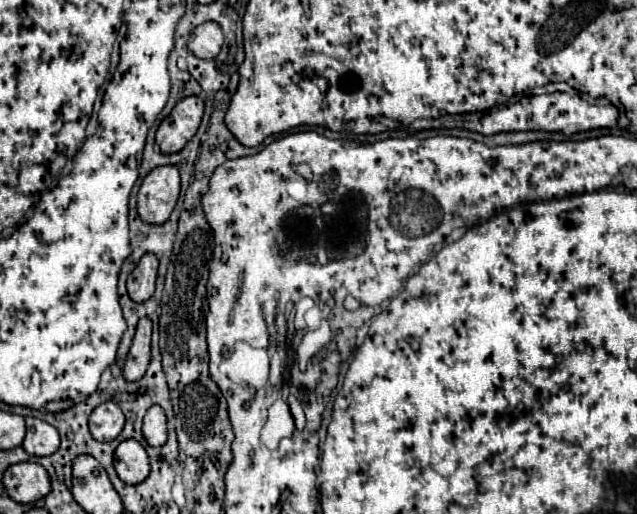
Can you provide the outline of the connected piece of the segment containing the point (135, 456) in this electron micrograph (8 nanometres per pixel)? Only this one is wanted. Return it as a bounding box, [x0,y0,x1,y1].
[114,440,150,484]

